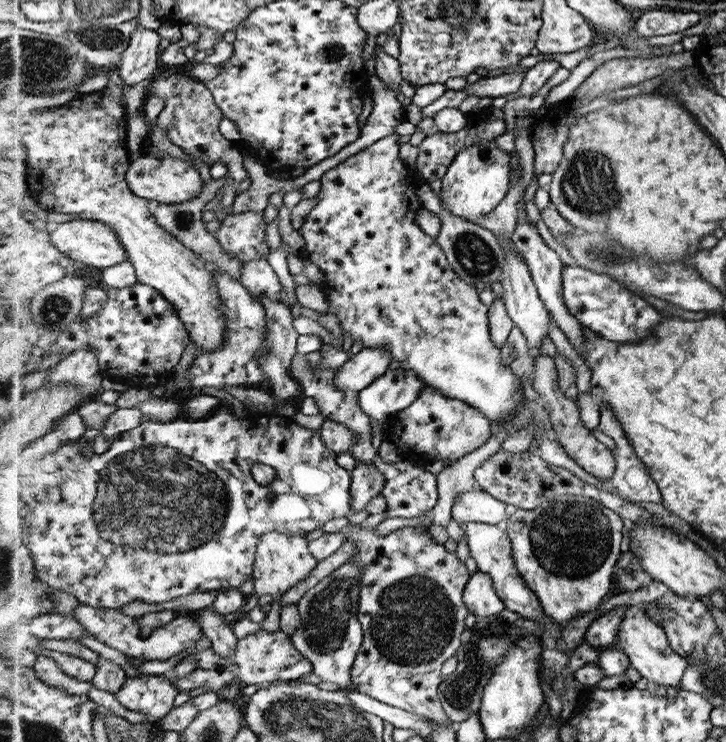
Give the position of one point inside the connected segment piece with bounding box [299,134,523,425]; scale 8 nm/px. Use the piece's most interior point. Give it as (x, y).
(390, 284)

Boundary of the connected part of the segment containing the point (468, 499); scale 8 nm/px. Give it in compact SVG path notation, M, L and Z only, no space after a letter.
M476 488L456 497L451 518L459 524L483 523L501 526L510 519L511 509L488 492Z

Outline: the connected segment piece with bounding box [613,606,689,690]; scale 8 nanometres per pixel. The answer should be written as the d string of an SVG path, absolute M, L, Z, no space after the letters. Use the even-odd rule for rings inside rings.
M630 606L624 612L617 640L613 645L621 648L628 655L632 668L636 668L641 676L649 681L657 682L666 688L672 686L679 690L685 685L686 670L689 666L687 659L671 647L666 631L651 616L649 617L641 606Z

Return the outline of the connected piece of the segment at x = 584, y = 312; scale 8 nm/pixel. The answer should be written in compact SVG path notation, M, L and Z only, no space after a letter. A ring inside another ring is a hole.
M566 265L562 273L563 299L570 314L594 333L614 343L638 342L651 336L663 315L641 296L625 288L614 277L578 265Z

